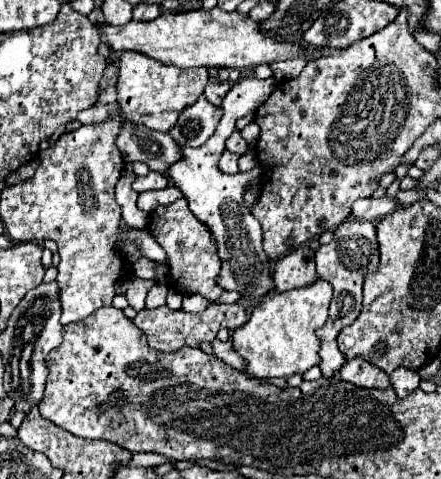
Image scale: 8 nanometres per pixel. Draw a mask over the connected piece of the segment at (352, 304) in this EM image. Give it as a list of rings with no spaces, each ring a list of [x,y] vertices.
[[[345,220],[337,226],[333,240],[327,246],[321,246],[315,252],[317,274],[331,284],[333,298],[329,306],[329,318],[323,328],[317,330],[317,338],[321,340],[321,372],[325,378],[333,378],[333,374],[345,364],[345,356],[337,348],[337,334],[341,328],[353,324],[361,312],[361,286],[367,272],[373,272],[379,266],[379,248],[375,236],[375,224],[363,220]]]

